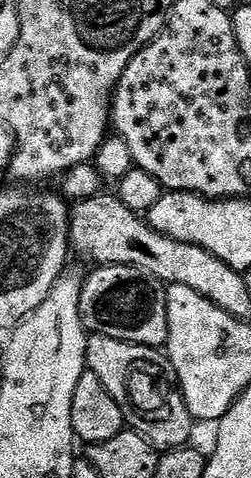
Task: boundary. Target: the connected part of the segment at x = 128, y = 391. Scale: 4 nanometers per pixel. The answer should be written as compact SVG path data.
M91 335L86 341L86 367L96 374L96 378L100 378L100 382L104 382L104 390L116 398L116 406L120 406L127 425L139 432L159 453L170 452L173 448L185 448L191 443L190 435L196 427L195 421L184 402L182 389L178 386L170 361L159 349L120 342L107 336Z

